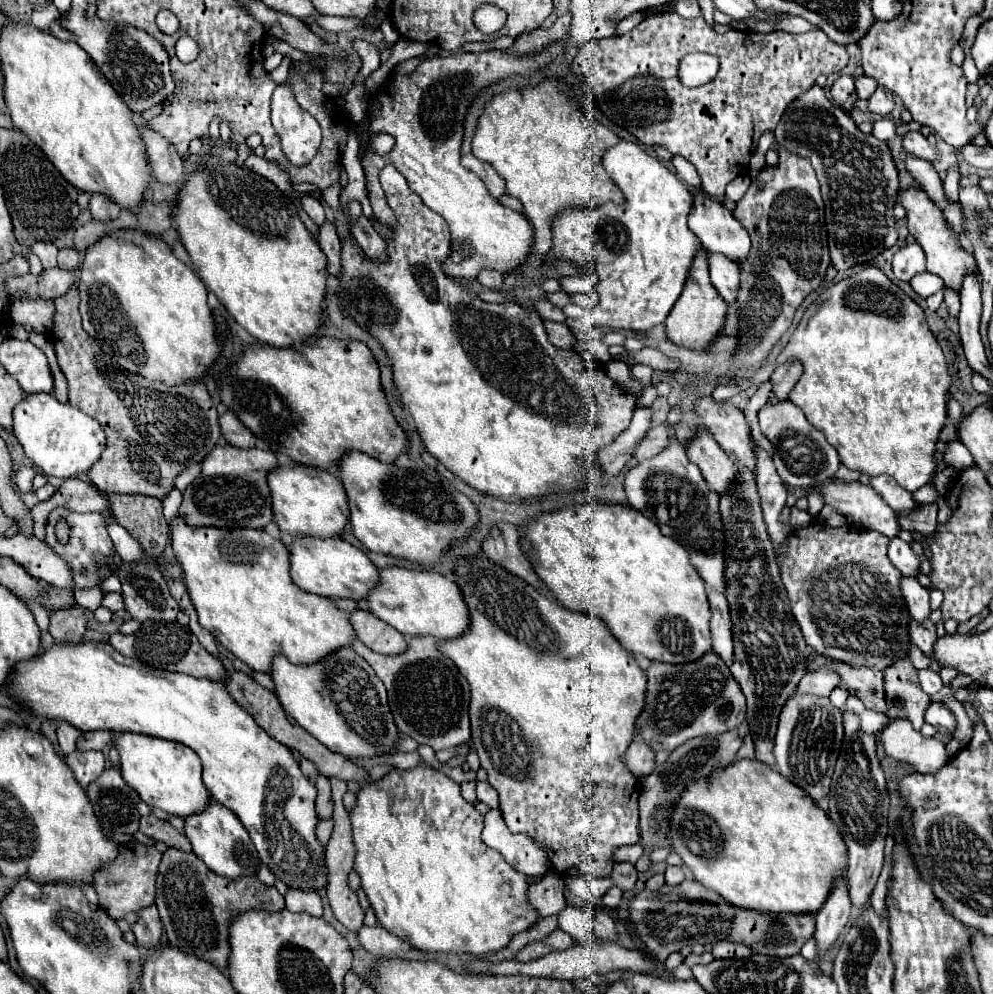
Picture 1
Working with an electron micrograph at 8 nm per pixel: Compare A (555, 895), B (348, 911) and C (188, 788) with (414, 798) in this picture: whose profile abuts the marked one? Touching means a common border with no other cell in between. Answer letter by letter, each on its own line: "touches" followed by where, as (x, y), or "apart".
A: touches (531, 903)
B: touches (352, 840)
C: apart

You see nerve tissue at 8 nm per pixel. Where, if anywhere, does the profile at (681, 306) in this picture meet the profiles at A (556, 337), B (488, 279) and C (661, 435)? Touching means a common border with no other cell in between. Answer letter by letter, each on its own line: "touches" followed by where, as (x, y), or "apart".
A: apart
B: apart
C: apart

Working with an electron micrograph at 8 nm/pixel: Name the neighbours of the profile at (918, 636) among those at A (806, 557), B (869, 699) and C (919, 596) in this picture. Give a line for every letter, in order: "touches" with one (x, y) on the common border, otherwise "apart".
A: touches (909, 633)
B: apart
C: touches (920, 621)

